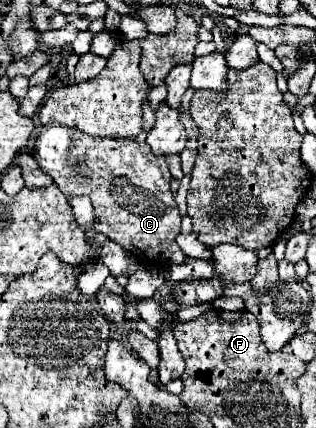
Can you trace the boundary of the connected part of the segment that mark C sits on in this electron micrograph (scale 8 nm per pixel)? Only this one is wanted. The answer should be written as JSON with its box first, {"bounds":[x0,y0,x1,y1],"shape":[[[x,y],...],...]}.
{"bounds":[34,123,186,271],"shape":[[[46,123],[36,139],[34,159],[68,199],[72,195],[88,195],[94,205],[96,231],[106,233],[108,239],[122,245],[142,265],[164,271],[172,263],[182,265],[186,261],[176,243],[182,217],[170,193],[172,175],[164,157],[152,155],[148,143],[90,137],[58,123]]]}

